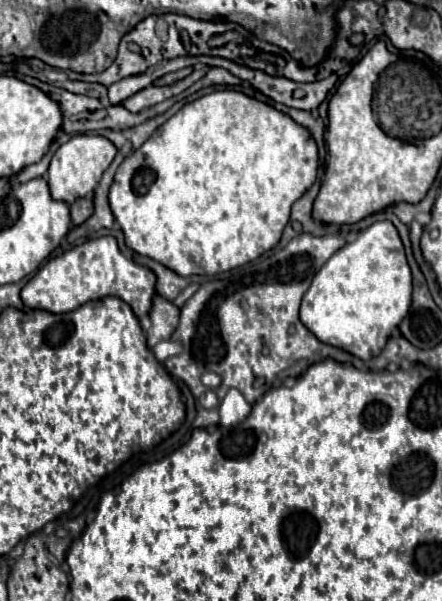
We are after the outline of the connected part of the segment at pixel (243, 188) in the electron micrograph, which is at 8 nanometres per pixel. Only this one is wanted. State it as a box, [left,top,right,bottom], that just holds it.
[109,91,319,275]

